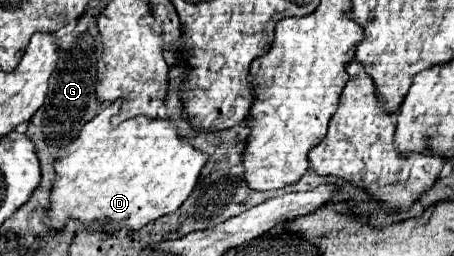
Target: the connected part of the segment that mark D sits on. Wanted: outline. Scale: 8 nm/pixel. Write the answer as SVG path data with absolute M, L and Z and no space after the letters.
M107 106L91 122L87 122L77 140L59 152L55 160L55 182L51 192L51 208L45 222L53 228L63 228L67 218L79 218L85 228L91 230L117 230L121 226L129 230L139 230L145 224L175 212L191 194L197 184L197 178L203 166L209 160L209 154L191 146L185 138L179 136L175 120L171 118L147 118L135 116L119 126L111 124L111 118L117 114L117 106Z

